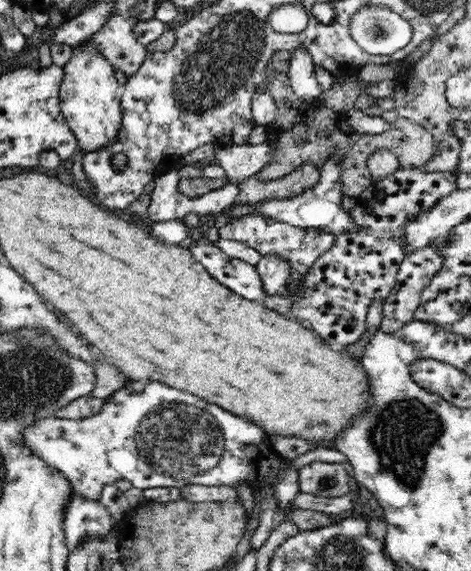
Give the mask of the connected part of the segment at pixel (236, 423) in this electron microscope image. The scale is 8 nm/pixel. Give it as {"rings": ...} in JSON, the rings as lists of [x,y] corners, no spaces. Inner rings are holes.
{"rings":[[[128,380],[126,385],[122,389],[118,389],[116,393],[112,393],[110,397],[105,398],[103,411],[96,413],[92,417],[86,417],[78,420],[58,419],[55,417],[48,418],[47,420],[40,420],[34,425],[34,427],[28,427],[26,429],[26,443],[28,447],[31,447],[32,451],[35,451],[36,455],[39,455],[43,461],[46,461],[50,467],[55,467],[59,470],[73,486],[73,491],[84,500],[99,501],[101,499],[101,493],[104,486],[109,484],[115,484],[118,480],[128,480],[132,486],[136,489],[152,489],[152,487],[184,487],[188,485],[206,485],[206,486],[236,486],[237,484],[248,484],[254,488],[254,498],[258,503],[258,526],[256,527],[251,537],[251,547],[253,549],[260,549],[268,541],[268,537],[272,535],[272,531],[278,527],[282,522],[290,517],[292,511],[294,511],[295,503],[280,503],[279,499],[275,497],[275,492],[272,491],[272,485],[279,483],[279,477],[277,477],[274,471],[279,471],[280,464],[284,461],[277,455],[271,447],[271,441],[268,434],[262,431],[259,425],[253,424],[251,421],[243,417],[238,417],[236,414],[230,413],[225,409],[222,409],[219,405],[208,403],[191,393],[170,388],[158,381],[131,381]]]}

